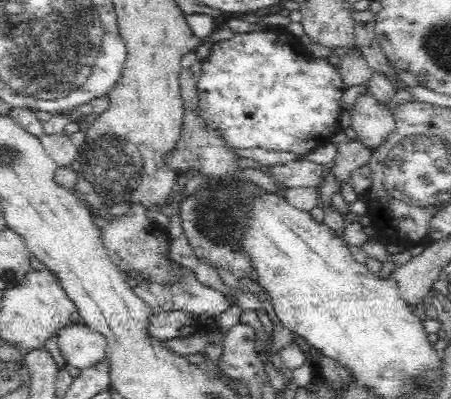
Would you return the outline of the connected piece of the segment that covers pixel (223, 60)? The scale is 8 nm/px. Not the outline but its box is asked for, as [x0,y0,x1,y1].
[197,28,347,155]

